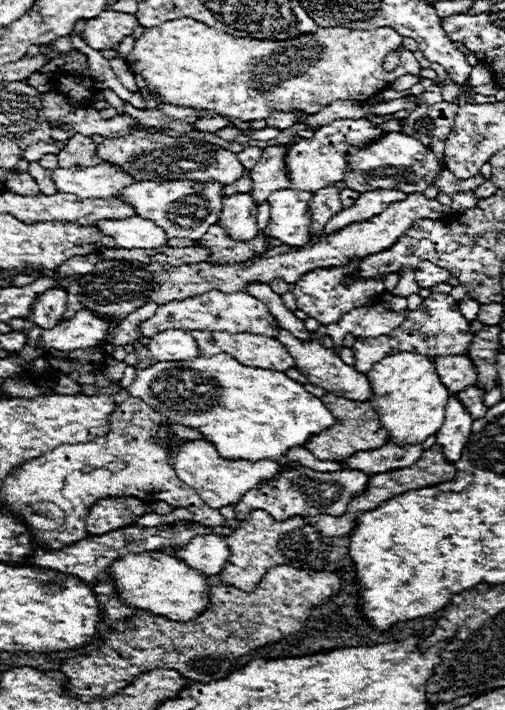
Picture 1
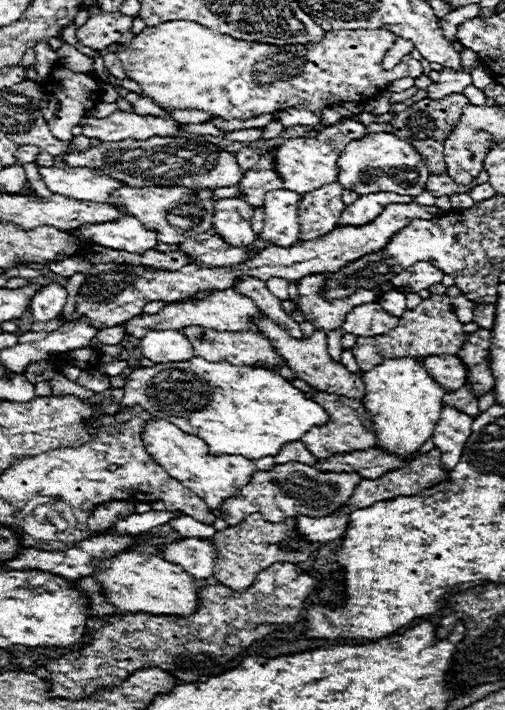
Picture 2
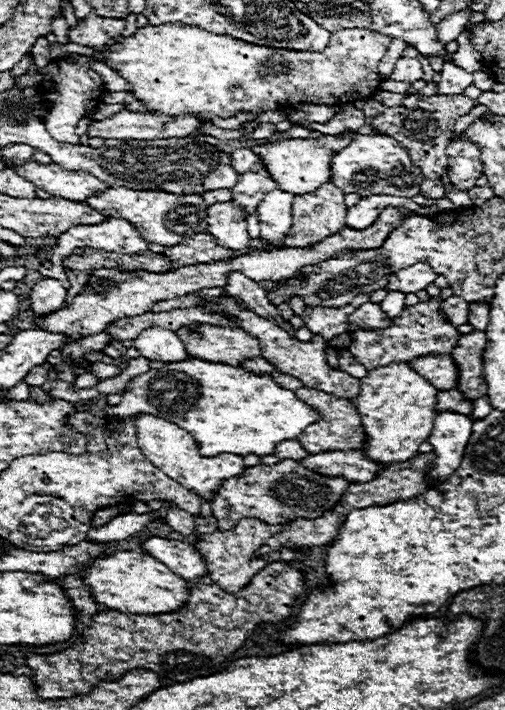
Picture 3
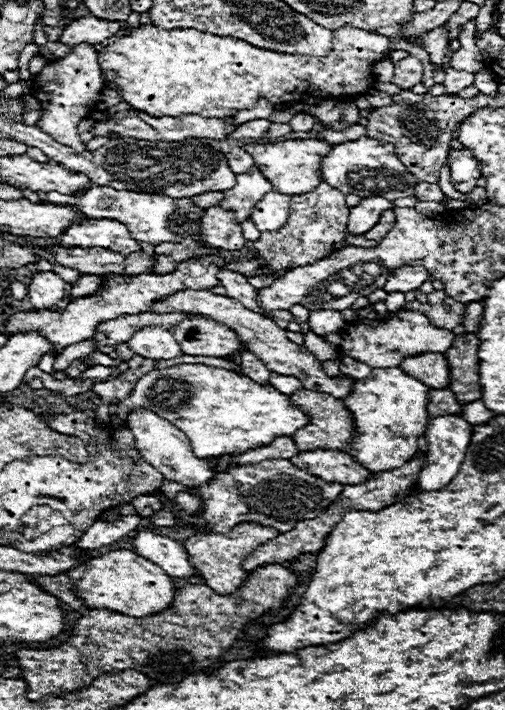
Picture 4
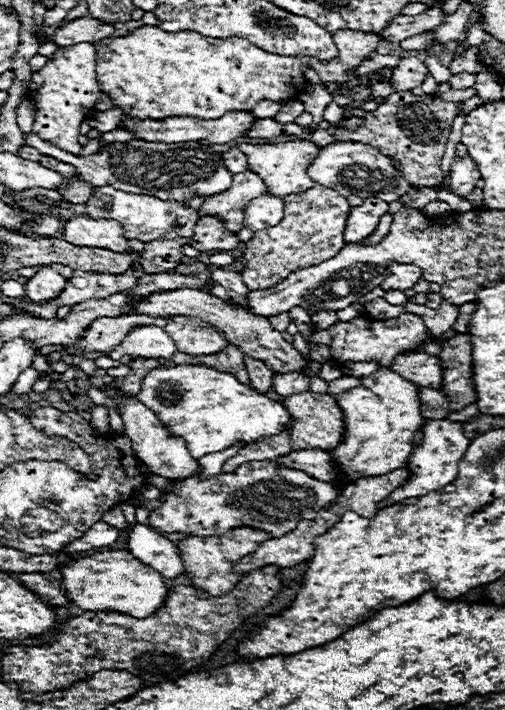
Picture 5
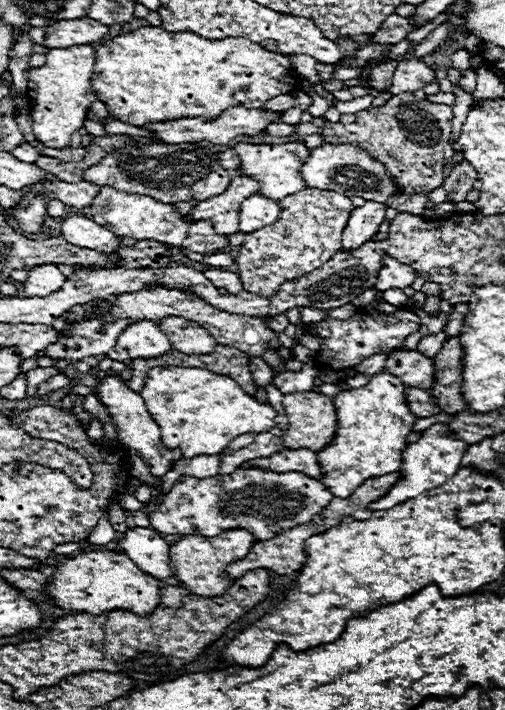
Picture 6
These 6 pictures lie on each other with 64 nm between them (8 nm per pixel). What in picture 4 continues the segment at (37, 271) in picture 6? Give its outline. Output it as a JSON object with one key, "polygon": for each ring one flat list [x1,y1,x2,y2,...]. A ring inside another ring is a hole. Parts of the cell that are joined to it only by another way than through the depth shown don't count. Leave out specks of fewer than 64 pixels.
{"polygon":[[38,272,28,284,28,300,34,310,50,310,66,296,66,282,54,272]]}

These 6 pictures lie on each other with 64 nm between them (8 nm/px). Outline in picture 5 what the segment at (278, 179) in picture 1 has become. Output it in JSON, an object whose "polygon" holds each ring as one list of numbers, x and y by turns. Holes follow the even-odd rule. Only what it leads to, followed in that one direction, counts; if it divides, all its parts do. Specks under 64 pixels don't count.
{"polygon":[[246,170,240,174,234,174,234,182,226,194,214,194,204,200,202,208,198,210,200,216,218,216,224,222,226,230,238,232,244,222,242,208,252,198,258,198,266,194,266,184,258,174]]}

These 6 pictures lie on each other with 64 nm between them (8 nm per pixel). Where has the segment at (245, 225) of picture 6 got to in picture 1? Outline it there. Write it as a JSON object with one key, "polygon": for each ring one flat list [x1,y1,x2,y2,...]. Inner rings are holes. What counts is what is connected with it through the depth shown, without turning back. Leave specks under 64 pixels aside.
{"polygon":[[276,190,266,200,270,204,270,220,264,228,266,236,272,236,280,240,286,246,304,246,308,242,308,222,310,214,306,210,308,200,312,198,312,192,300,192,300,190]]}

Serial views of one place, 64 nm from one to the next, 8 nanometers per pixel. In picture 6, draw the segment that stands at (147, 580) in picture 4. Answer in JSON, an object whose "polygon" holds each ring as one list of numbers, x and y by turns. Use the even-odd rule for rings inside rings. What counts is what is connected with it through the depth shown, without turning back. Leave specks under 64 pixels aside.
{"polygon":[[82,552,72,558,58,562,50,586,42,592,44,598,52,600,58,608,104,614,110,610,134,610,134,614,150,614,158,604,160,582,142,574,134,562,116,552]]}

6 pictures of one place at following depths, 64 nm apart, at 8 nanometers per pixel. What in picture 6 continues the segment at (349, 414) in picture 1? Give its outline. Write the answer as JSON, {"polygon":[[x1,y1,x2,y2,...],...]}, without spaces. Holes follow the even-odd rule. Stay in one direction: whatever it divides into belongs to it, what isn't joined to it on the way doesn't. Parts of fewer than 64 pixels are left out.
{"polygon":[[294,392,282,396,284,412,288,414,288,430,282,434,286,448,308,448,320,450,324,448,336,434,336,410,332,398,318,392]]}

